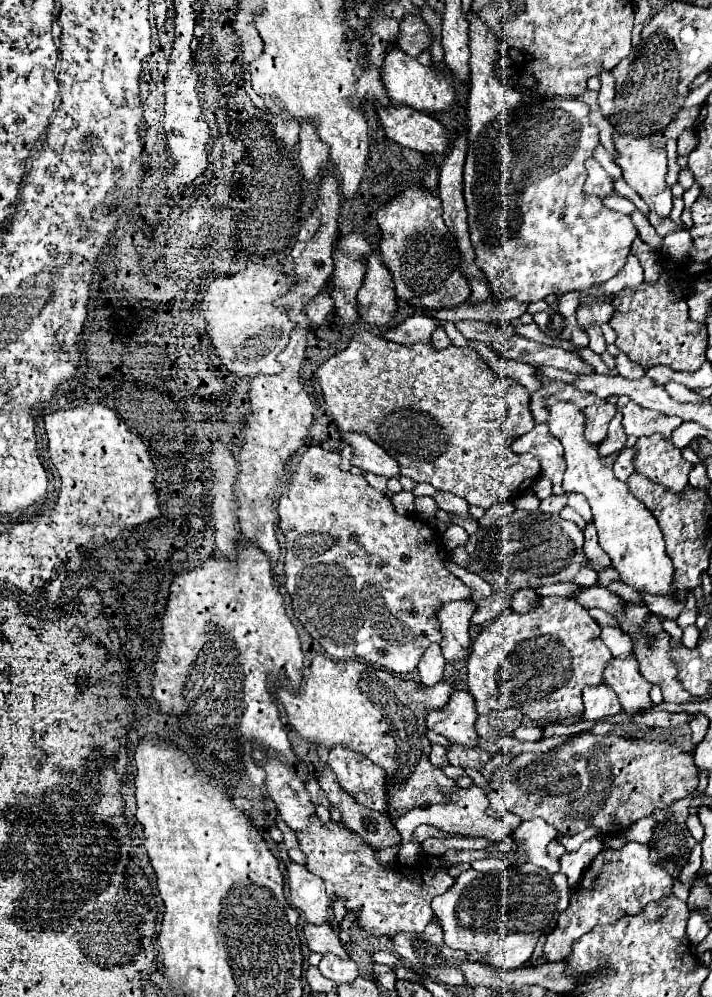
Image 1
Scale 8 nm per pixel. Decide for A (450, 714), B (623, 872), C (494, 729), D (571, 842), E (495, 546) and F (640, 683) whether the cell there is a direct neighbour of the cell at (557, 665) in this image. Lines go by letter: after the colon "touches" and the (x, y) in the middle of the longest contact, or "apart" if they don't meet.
A: touches (474, 701)
B: apart
C: touches (504, 708)
D: apart
E: touches (496, 618)
F: touches (604, 669)

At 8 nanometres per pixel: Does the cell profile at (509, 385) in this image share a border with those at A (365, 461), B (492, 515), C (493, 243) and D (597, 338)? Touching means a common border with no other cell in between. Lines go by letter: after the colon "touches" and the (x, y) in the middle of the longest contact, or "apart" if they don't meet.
A: touches (378, 445)
B: touches (499, 501)
C: apart
D: apart

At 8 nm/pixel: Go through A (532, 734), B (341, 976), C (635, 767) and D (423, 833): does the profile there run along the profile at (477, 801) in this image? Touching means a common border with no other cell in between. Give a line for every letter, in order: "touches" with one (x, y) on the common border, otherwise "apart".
A: apart
B: apart
C: touches (488, 800)
D: touches (436, 827)

